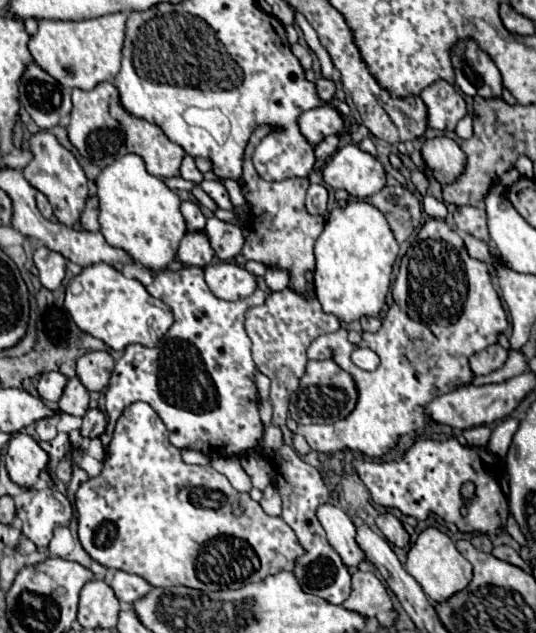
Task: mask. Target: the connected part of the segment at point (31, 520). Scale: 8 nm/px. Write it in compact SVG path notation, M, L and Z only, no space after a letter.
M54 488L34 490L32 502L18 508L16 514L22 520L22 534L28 536L38 548L46 550L54 536L54 528L70 524L72 504Z

